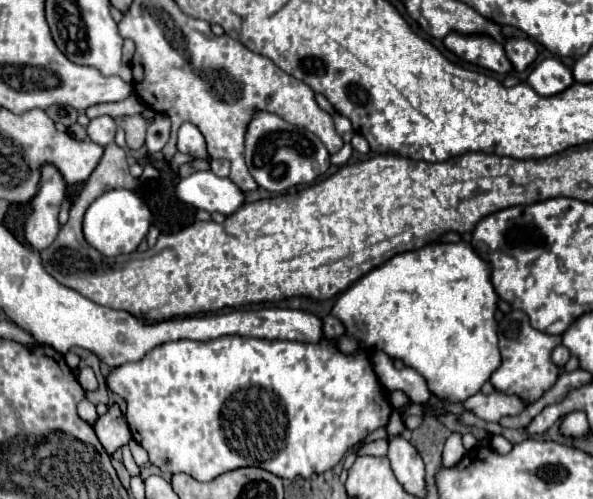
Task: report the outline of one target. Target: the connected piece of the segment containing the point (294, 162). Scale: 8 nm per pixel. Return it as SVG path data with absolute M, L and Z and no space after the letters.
M256 110L248 122L244 140L246 166L260 188L270 192L284 192L296 184L312 184L320 174L330 168L330 154L316 134L284 122L280 116Z

